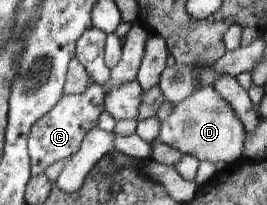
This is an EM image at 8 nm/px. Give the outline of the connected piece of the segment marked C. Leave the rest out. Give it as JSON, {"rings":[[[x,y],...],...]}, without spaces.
{"rings":[[[93,83],[82,95],[66,94],[52,113],[46,114],[33,127],[29,141],[32,155],[32,176],[40,177],[48,168],[63,159],[76,155],[83,146],[87,135],[99,126],[99,120],[106,110],[108,90],[101,83]]]}

